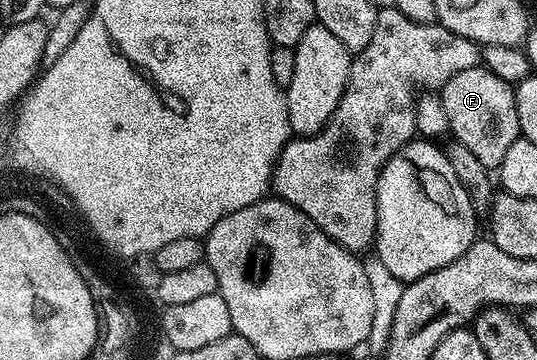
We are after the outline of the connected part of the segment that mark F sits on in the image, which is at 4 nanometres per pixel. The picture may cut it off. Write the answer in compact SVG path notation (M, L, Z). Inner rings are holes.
M476 66L461 70L461 74L453 74L441 89L441 99L445 114L449 114L450 135L455 135L452 137L458 143L469 146L481 166L488 170L498 169L501 158L505 158L505 150L520 139L512 85L497 78L487 68Z

